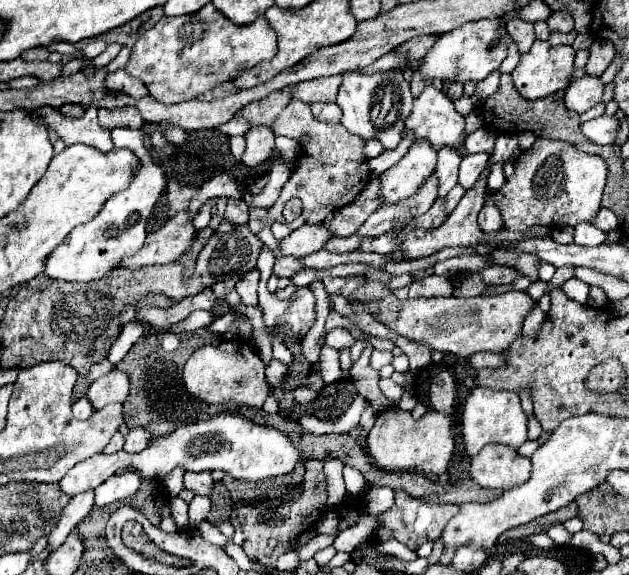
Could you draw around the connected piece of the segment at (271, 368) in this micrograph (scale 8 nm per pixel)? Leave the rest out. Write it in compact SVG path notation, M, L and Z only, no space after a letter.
M272 359L272 361L268 363L268 367L266 367L266 379L268 379L270 387L272 387L272 385L278 385L278 381L280 381L284 375L286 375L286 365L280 363L278 359Z

